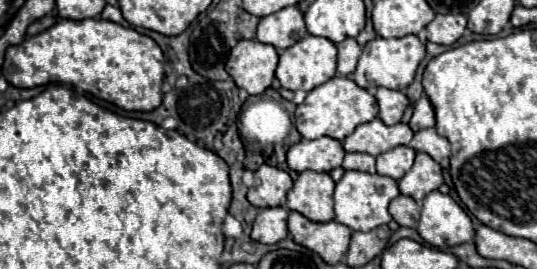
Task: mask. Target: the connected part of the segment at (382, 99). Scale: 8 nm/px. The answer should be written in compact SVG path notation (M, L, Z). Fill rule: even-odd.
M378 88L376 100L380 106L380 120L386 124L396 124L408 106L406 94L400 90L390 90L390 88Z

